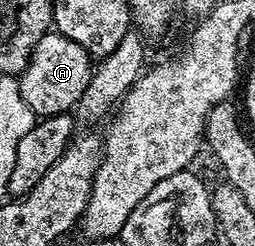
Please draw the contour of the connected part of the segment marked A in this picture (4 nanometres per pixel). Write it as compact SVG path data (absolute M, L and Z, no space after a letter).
M51 31L38 41L31 61L19 76L20 92L23 100L39 118L65 114L78 105L93 72L94 63L88 51L60 32Z

